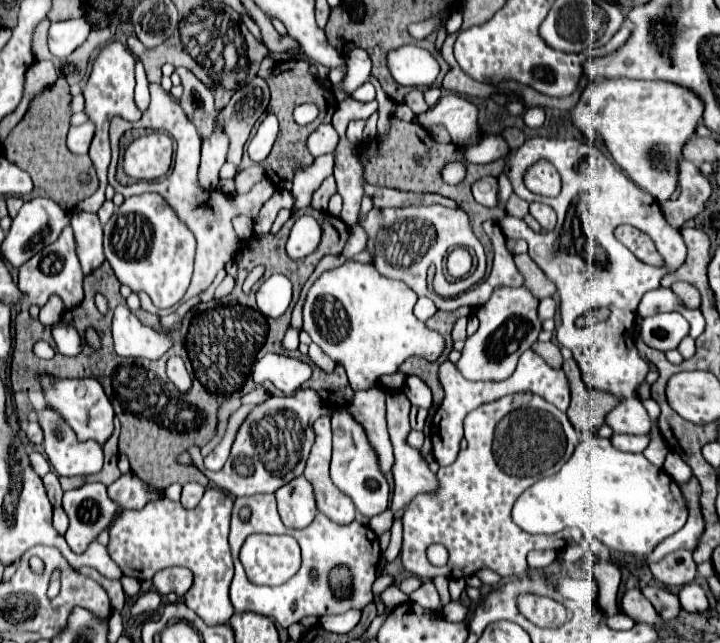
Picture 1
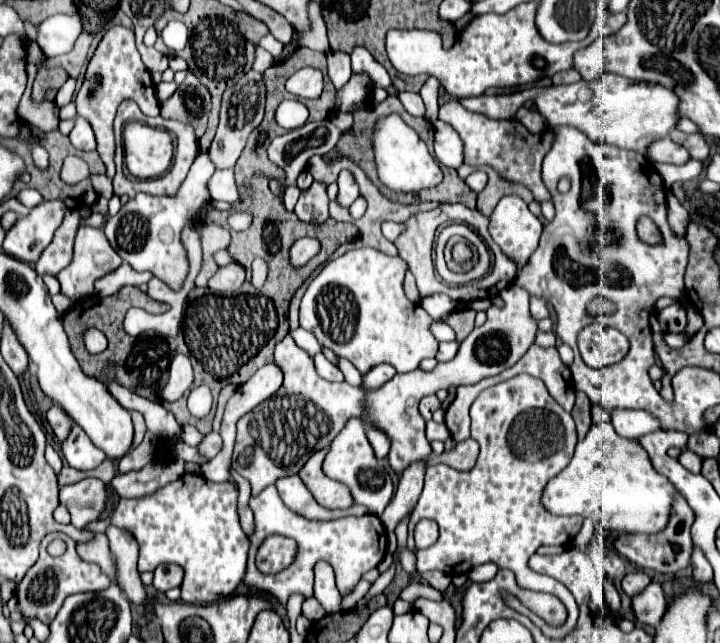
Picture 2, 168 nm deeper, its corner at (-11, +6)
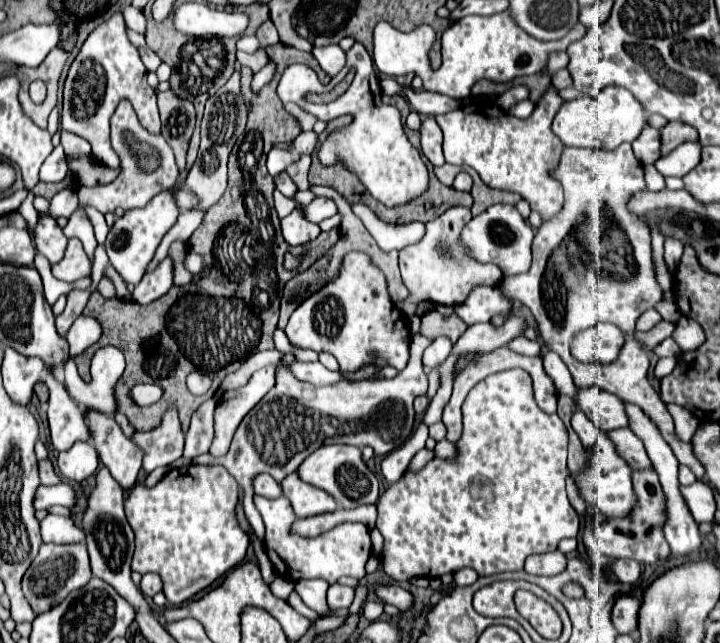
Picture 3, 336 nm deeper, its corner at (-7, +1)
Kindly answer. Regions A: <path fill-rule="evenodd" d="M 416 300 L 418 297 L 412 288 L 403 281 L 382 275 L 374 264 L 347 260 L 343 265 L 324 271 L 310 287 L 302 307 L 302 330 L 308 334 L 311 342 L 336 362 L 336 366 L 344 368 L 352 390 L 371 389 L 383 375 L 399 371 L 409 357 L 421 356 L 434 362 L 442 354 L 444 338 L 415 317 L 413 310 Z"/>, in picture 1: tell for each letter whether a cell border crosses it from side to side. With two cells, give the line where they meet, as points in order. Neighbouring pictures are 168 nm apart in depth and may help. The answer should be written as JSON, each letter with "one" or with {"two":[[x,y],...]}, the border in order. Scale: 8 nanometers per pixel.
{"A":"one"}

